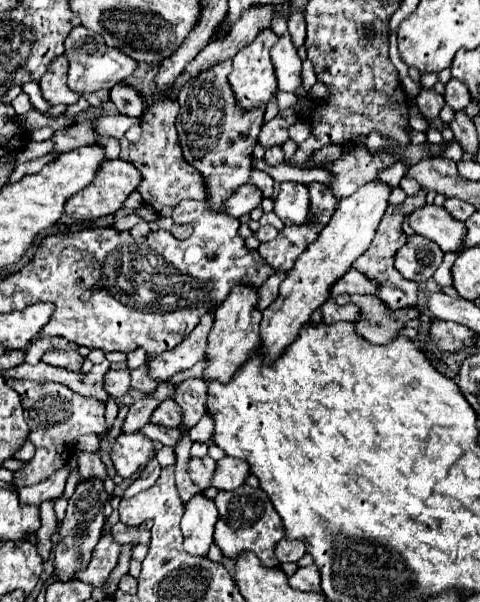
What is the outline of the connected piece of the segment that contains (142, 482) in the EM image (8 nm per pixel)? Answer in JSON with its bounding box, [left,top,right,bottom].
[124,458,160,498]

